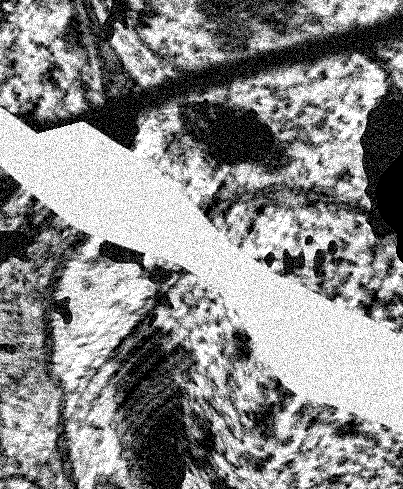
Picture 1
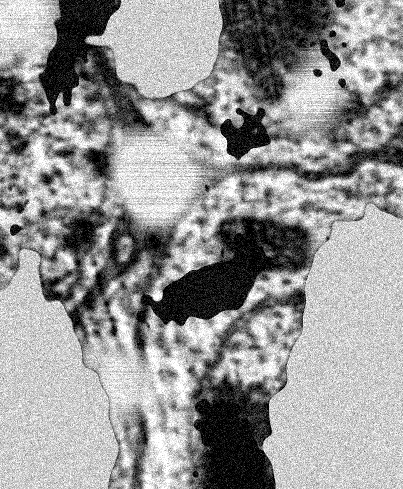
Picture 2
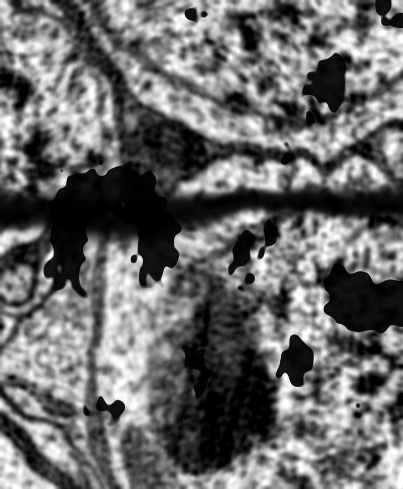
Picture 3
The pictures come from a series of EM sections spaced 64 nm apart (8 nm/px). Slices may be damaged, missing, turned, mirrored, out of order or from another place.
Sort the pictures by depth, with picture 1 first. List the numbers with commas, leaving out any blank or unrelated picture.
1, 2, 3

